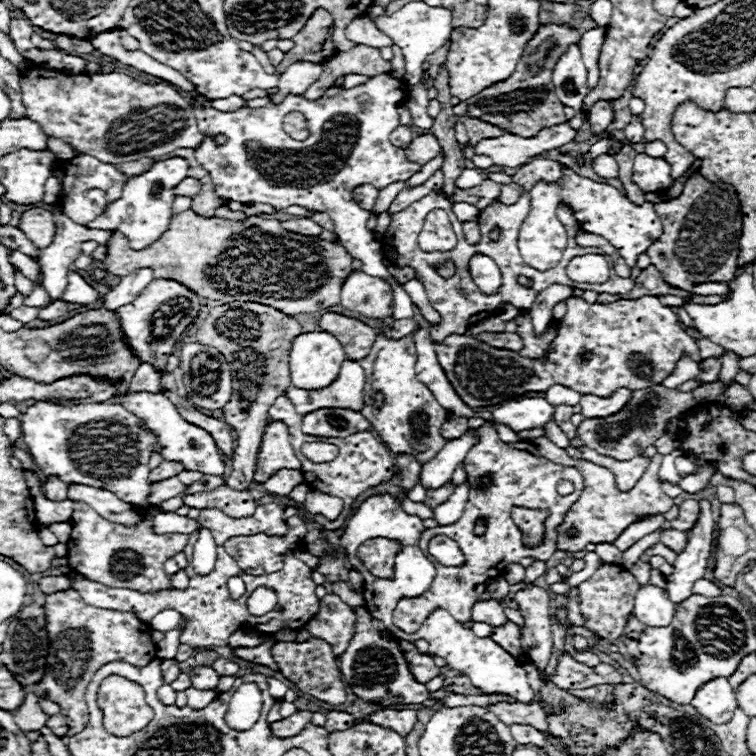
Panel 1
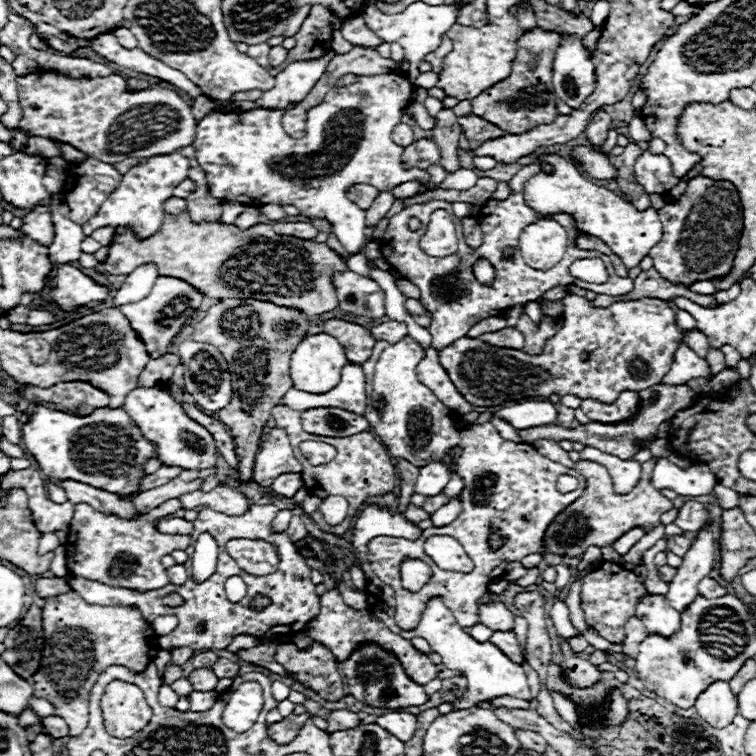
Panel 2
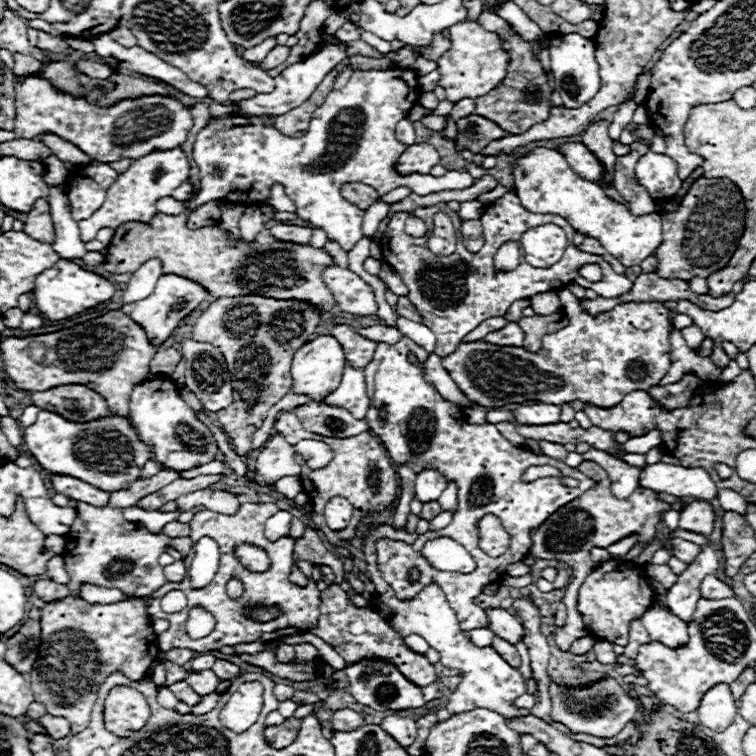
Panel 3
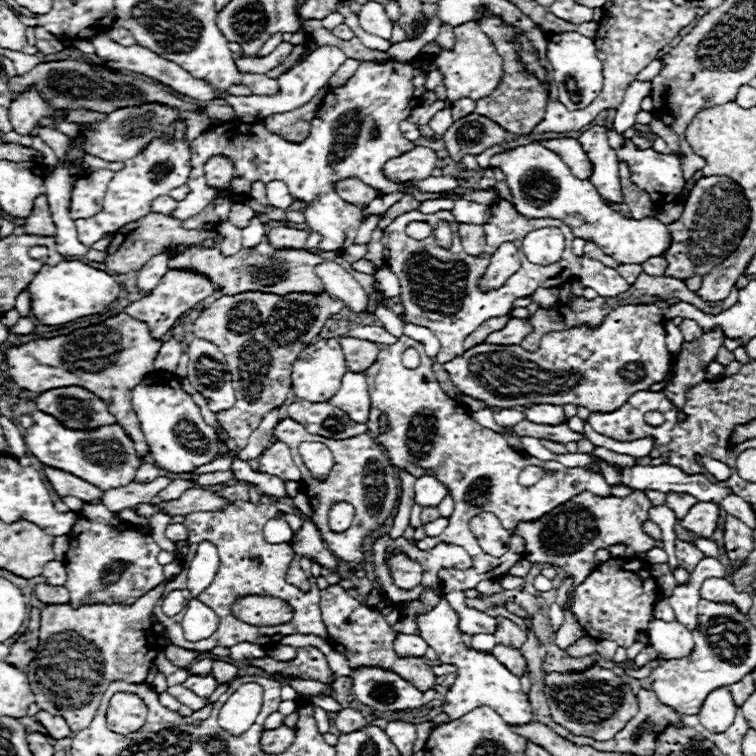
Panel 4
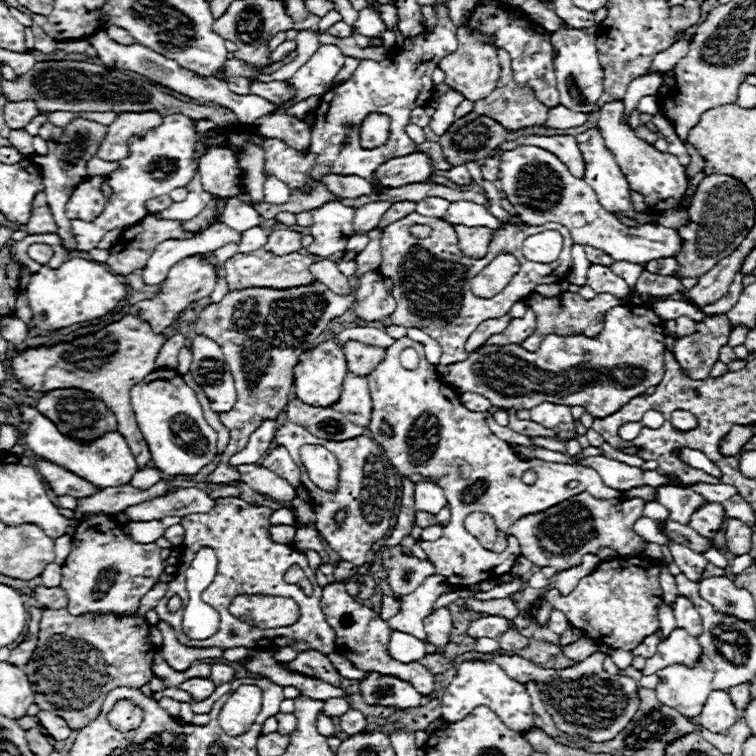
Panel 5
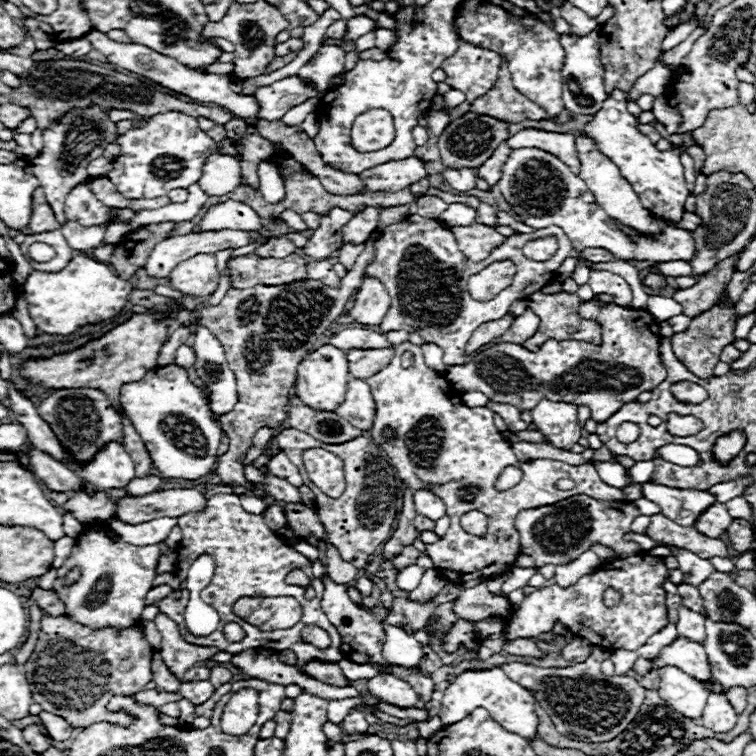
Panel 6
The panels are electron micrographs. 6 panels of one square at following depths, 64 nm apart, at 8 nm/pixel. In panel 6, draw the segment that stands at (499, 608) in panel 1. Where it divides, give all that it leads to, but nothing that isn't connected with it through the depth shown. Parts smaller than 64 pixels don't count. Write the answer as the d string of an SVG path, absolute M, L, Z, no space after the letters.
M514 640L514 642L506 642L504 644L504 650L508 654L514 654L514 656L532 656L532 658L542 658L542 650L536 646L536 642L532 640Z

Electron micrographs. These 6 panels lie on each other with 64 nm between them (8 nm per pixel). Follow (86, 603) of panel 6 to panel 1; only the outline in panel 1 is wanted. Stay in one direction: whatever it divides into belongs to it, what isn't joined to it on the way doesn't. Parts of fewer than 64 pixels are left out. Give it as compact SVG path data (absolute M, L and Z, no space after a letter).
M76 502L74 504L74 514L72 514L72 540L66 542L68 546L68 564L74 572L82 574L88 580L106 584L110 588L132 588L138 592L158 592L164 588L170 588L170 578L164 572L164 562L172 558L176 552L182 552L184 546L188 544L186 534L156 534L152 530L152 518L140 520L136 526L124 526L116 524L110 520L104 520L98 512L94 512L88 504Z

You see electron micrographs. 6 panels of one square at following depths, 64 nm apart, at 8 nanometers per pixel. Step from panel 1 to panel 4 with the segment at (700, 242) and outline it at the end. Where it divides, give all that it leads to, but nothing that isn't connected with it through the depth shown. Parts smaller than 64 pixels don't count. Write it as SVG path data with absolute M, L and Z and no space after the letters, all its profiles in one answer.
M728 176L700 178L686 198L682 218L668 226L672 234L672 246L668 248L668 252L664 252L664 258L668 260L666 276L680 280L706 276L714 266L718 266L736 250L748 228L748 222L748 198L744 196L740 184L732 182Z

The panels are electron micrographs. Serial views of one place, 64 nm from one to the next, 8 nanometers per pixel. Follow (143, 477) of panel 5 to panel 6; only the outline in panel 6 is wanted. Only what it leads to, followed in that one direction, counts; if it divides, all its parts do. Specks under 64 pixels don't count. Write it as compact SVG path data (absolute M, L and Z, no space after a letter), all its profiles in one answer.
M152 474L150 478L134 478L130 484L126 484L126 494L128 496L140 496L140 494L148 494L154 492L160 486L162 478L158 478L156 474Z

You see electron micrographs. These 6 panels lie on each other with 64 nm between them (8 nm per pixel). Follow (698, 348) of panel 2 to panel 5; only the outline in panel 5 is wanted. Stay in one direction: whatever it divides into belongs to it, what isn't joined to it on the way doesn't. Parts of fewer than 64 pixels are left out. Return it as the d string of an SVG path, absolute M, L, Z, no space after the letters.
M682 316L682 318L676 318L676 334L678 336L686 336L690 332L694 332L694 322L688 318L688 316Z

